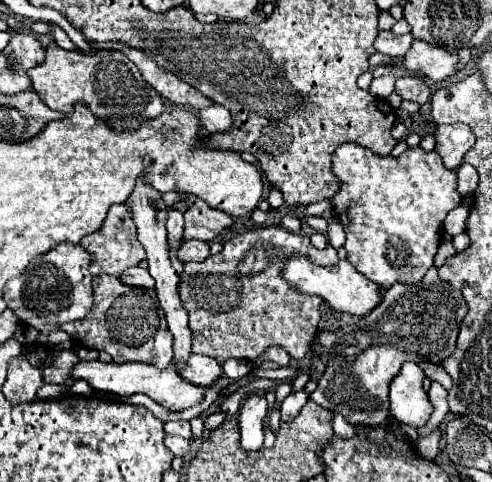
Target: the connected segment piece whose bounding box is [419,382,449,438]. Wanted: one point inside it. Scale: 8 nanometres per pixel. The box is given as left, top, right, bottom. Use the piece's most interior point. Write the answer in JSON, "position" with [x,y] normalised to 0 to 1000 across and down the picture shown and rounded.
{"position":[888,817]}

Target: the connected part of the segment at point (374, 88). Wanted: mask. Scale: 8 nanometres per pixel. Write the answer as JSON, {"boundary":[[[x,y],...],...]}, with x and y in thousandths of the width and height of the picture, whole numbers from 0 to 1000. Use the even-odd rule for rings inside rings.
{"boundary":[[[787,154],[778,162],[758,162],[754,178],[750,178],[750,191],[758,199],[774,199],[774,203],[787,203],[795,191],[799,191],[799,178],[803,178],[803,154]]]}

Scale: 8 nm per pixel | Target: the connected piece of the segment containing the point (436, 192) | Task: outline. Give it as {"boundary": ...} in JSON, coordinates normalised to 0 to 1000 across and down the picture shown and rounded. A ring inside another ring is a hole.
{"boundary":[[[693,299],[677,320],[677,349],[681,365],[693,373],[693,394],[677,407],[681,419],[681,452],[701,473],[705,502],[705,539],[762,585],[774,602],[795,598],[799,589],[848,593],[896,506],[896,469],[913,436],[937,423],[937,407],[929,398],[929,365],[921,353],[909,353],[896,340],[896,324],[888,315],[864,315],[856,307],[827,311],[819,324],[766,324],[754,311],[742,311],[726,299]]]}

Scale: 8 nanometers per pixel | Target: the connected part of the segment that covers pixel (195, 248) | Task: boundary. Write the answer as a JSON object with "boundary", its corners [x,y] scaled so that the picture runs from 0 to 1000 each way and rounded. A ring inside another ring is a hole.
{"boundary":[[[380,498],[368,506],[368,515],[360,519],[360,535],[380,548],[380,544],[409,544],[425,531],[425,506],[409,502],[409,498]]]}

